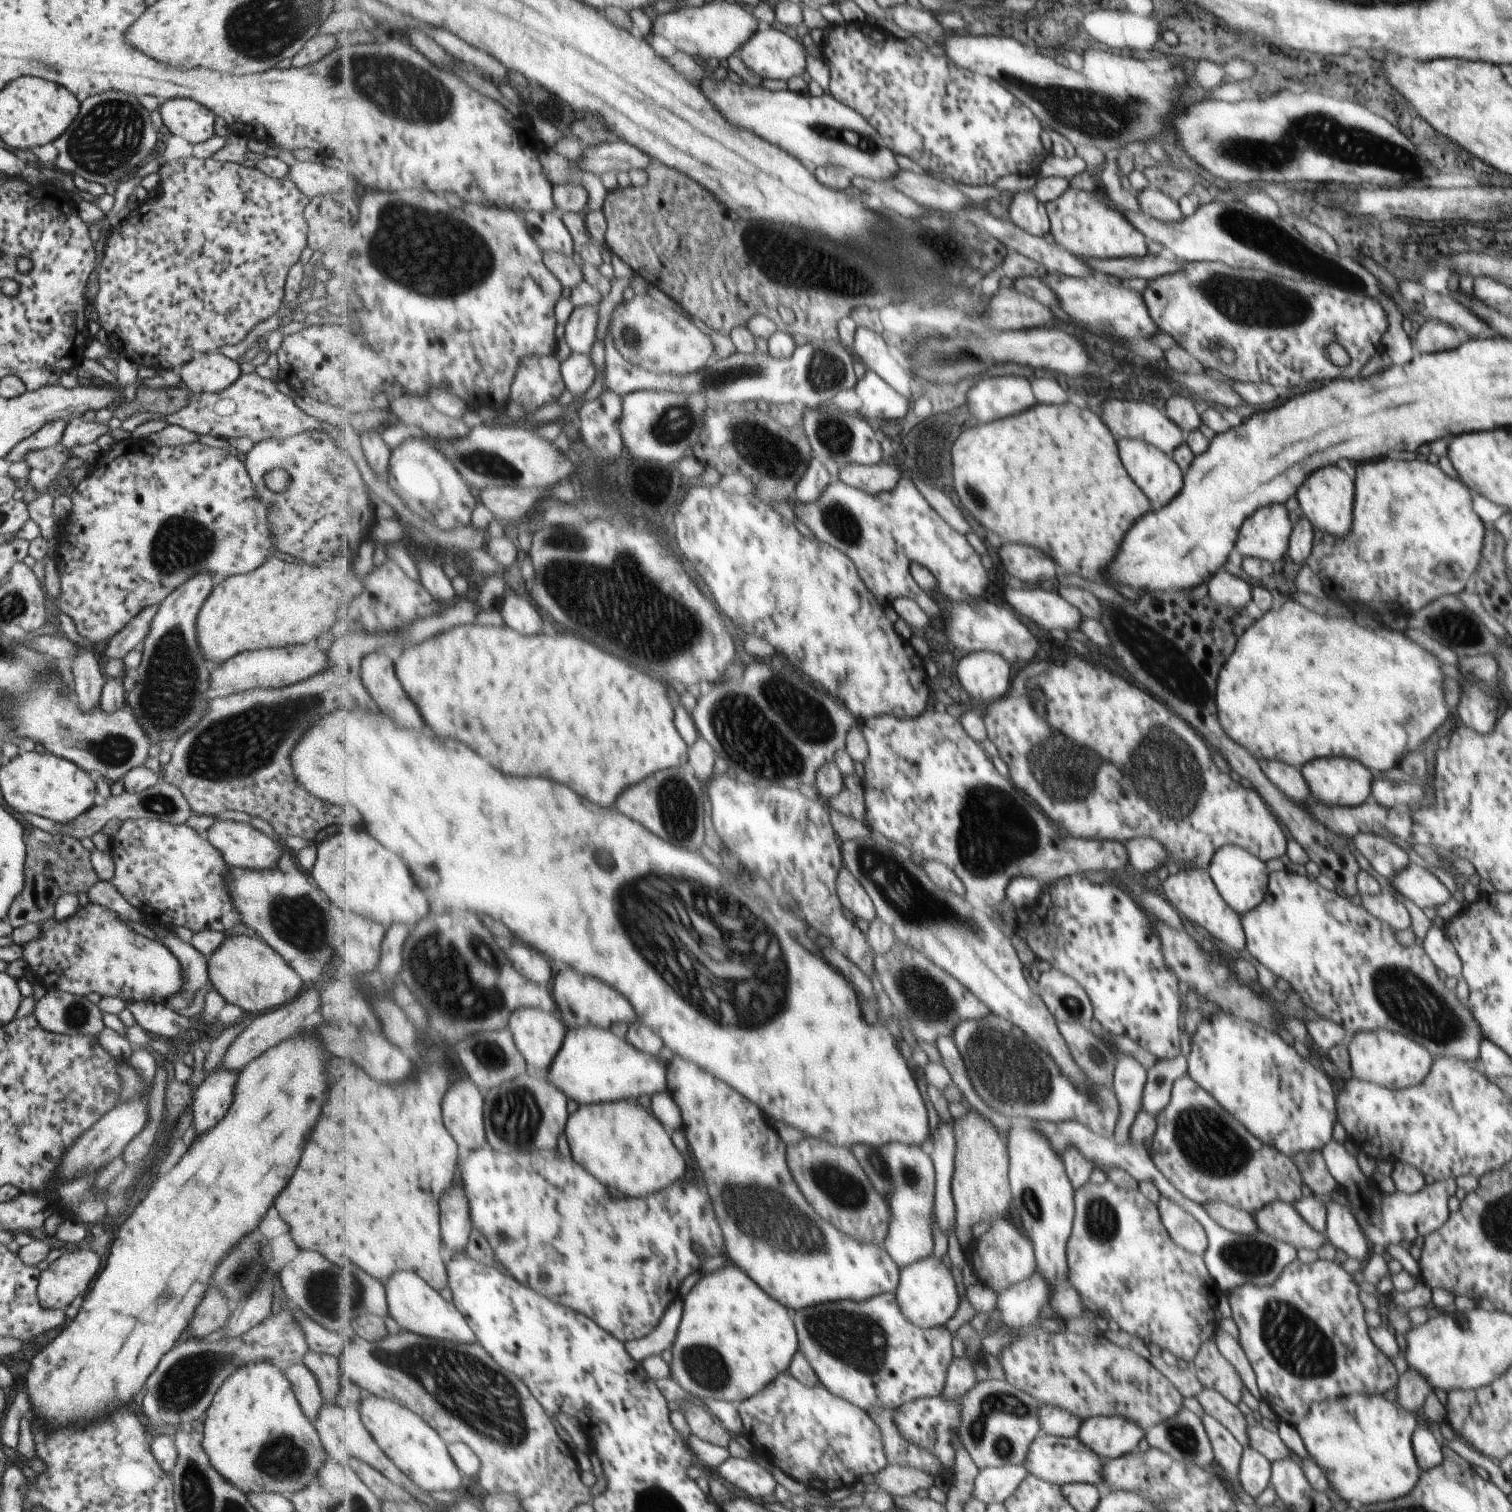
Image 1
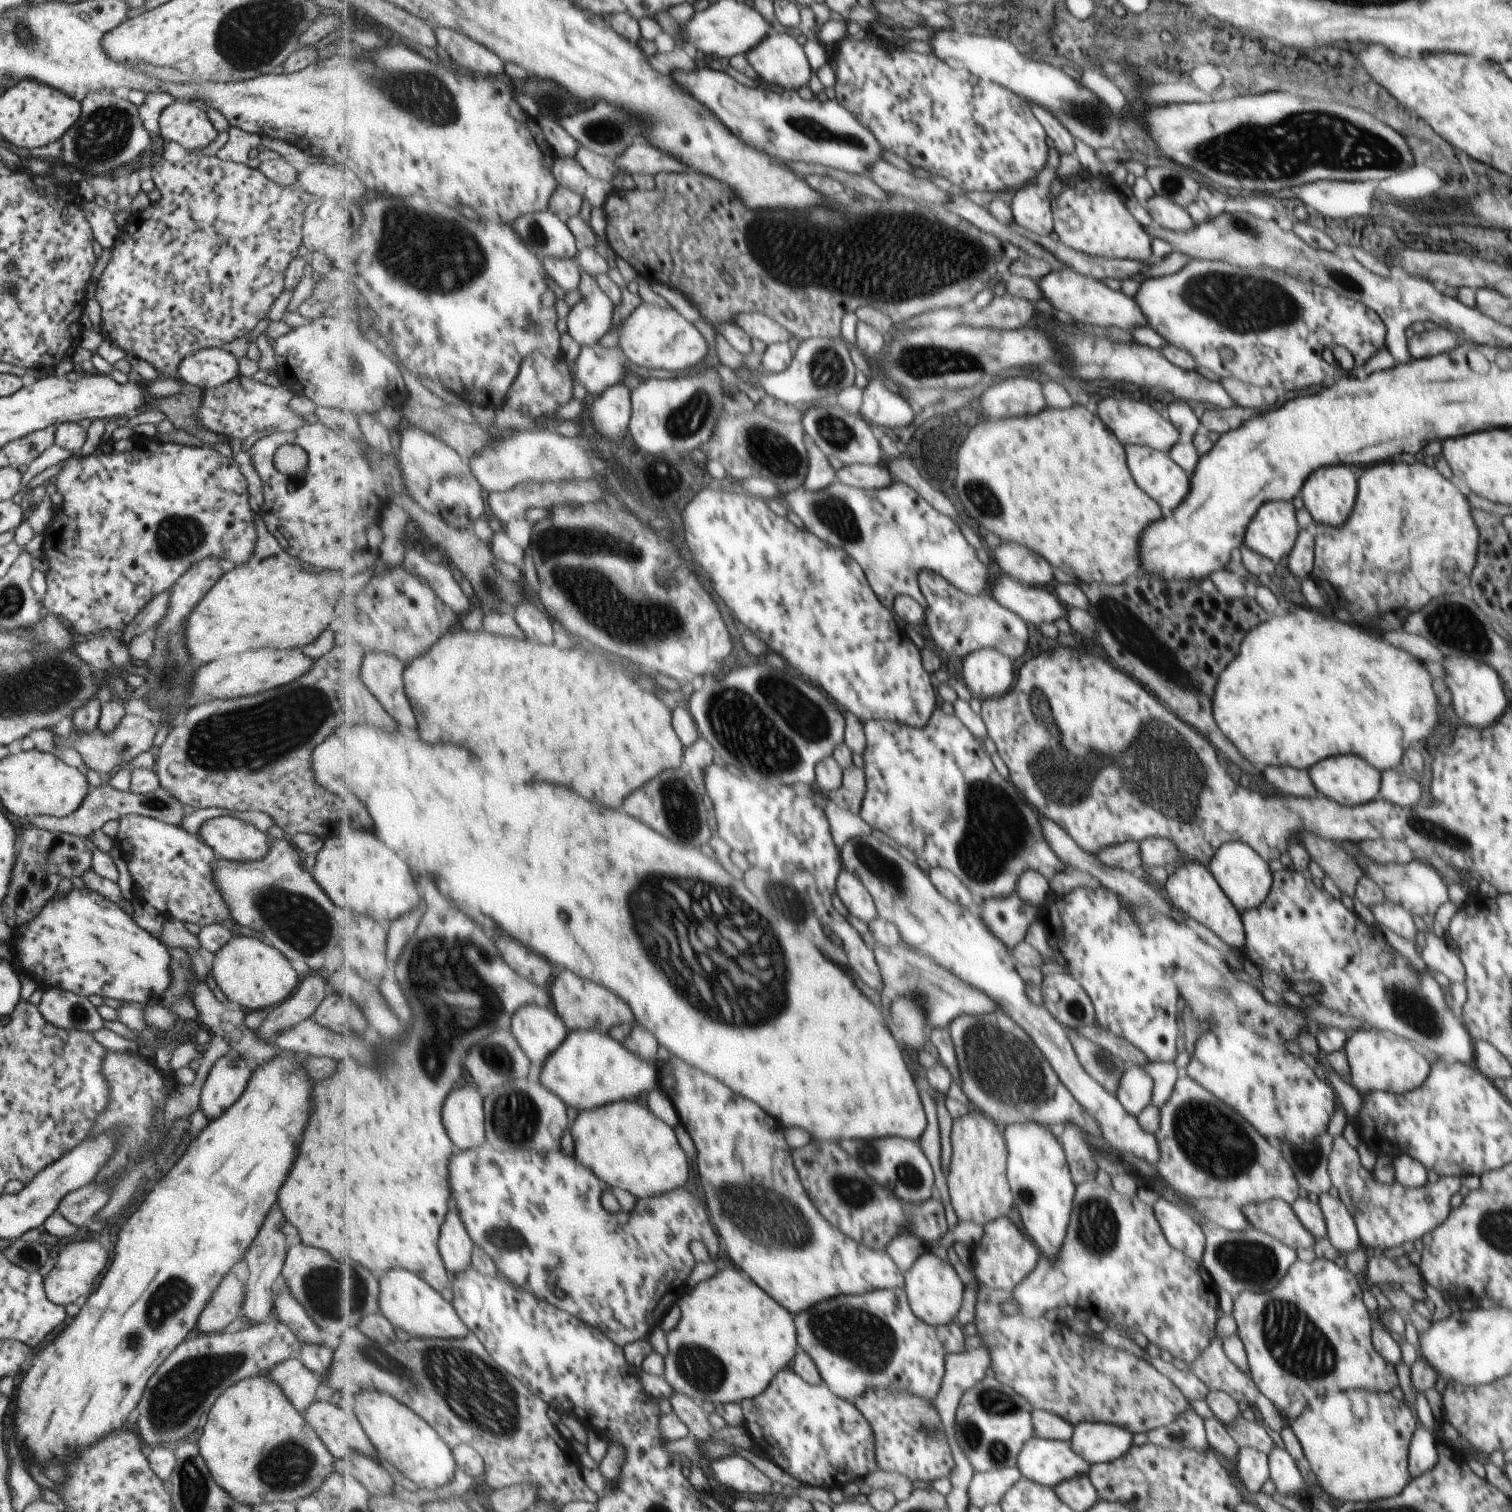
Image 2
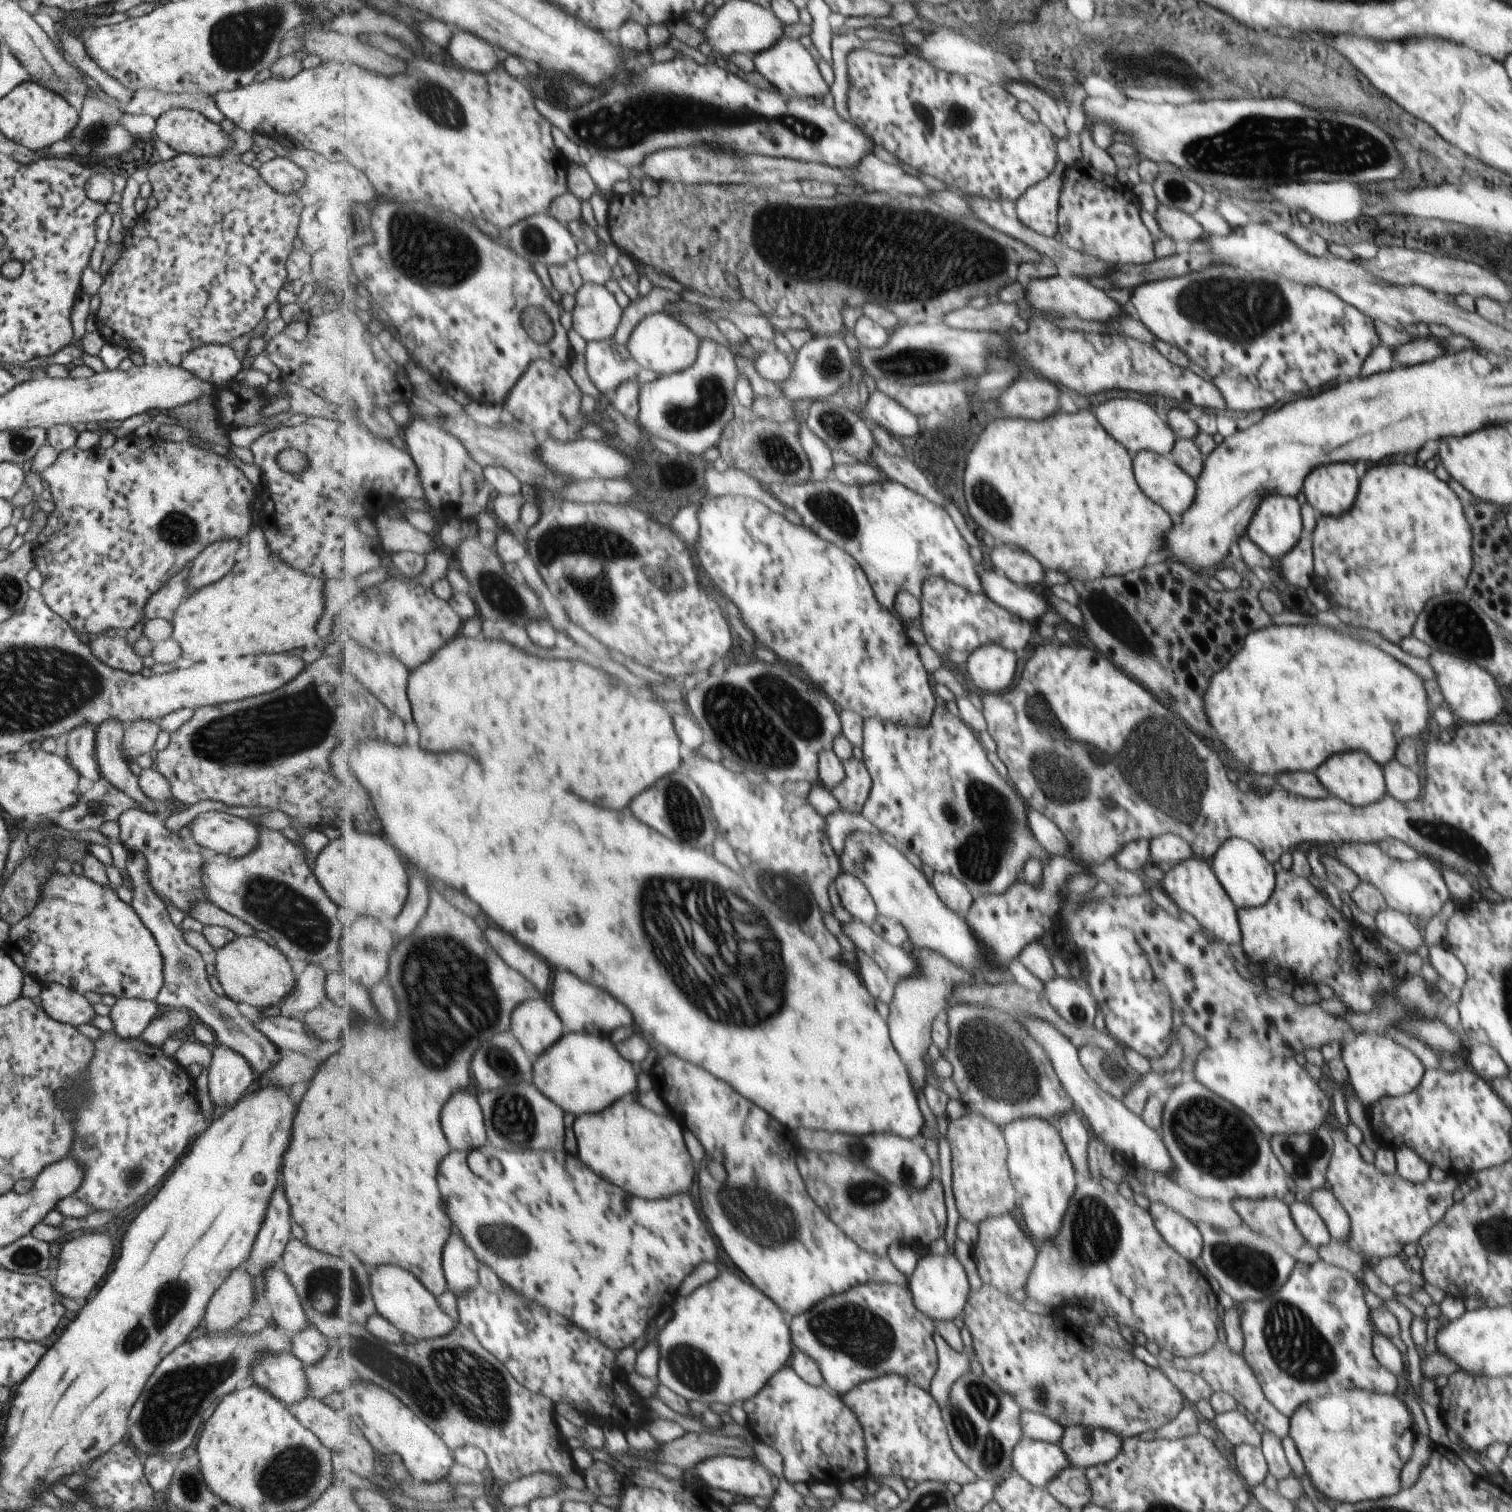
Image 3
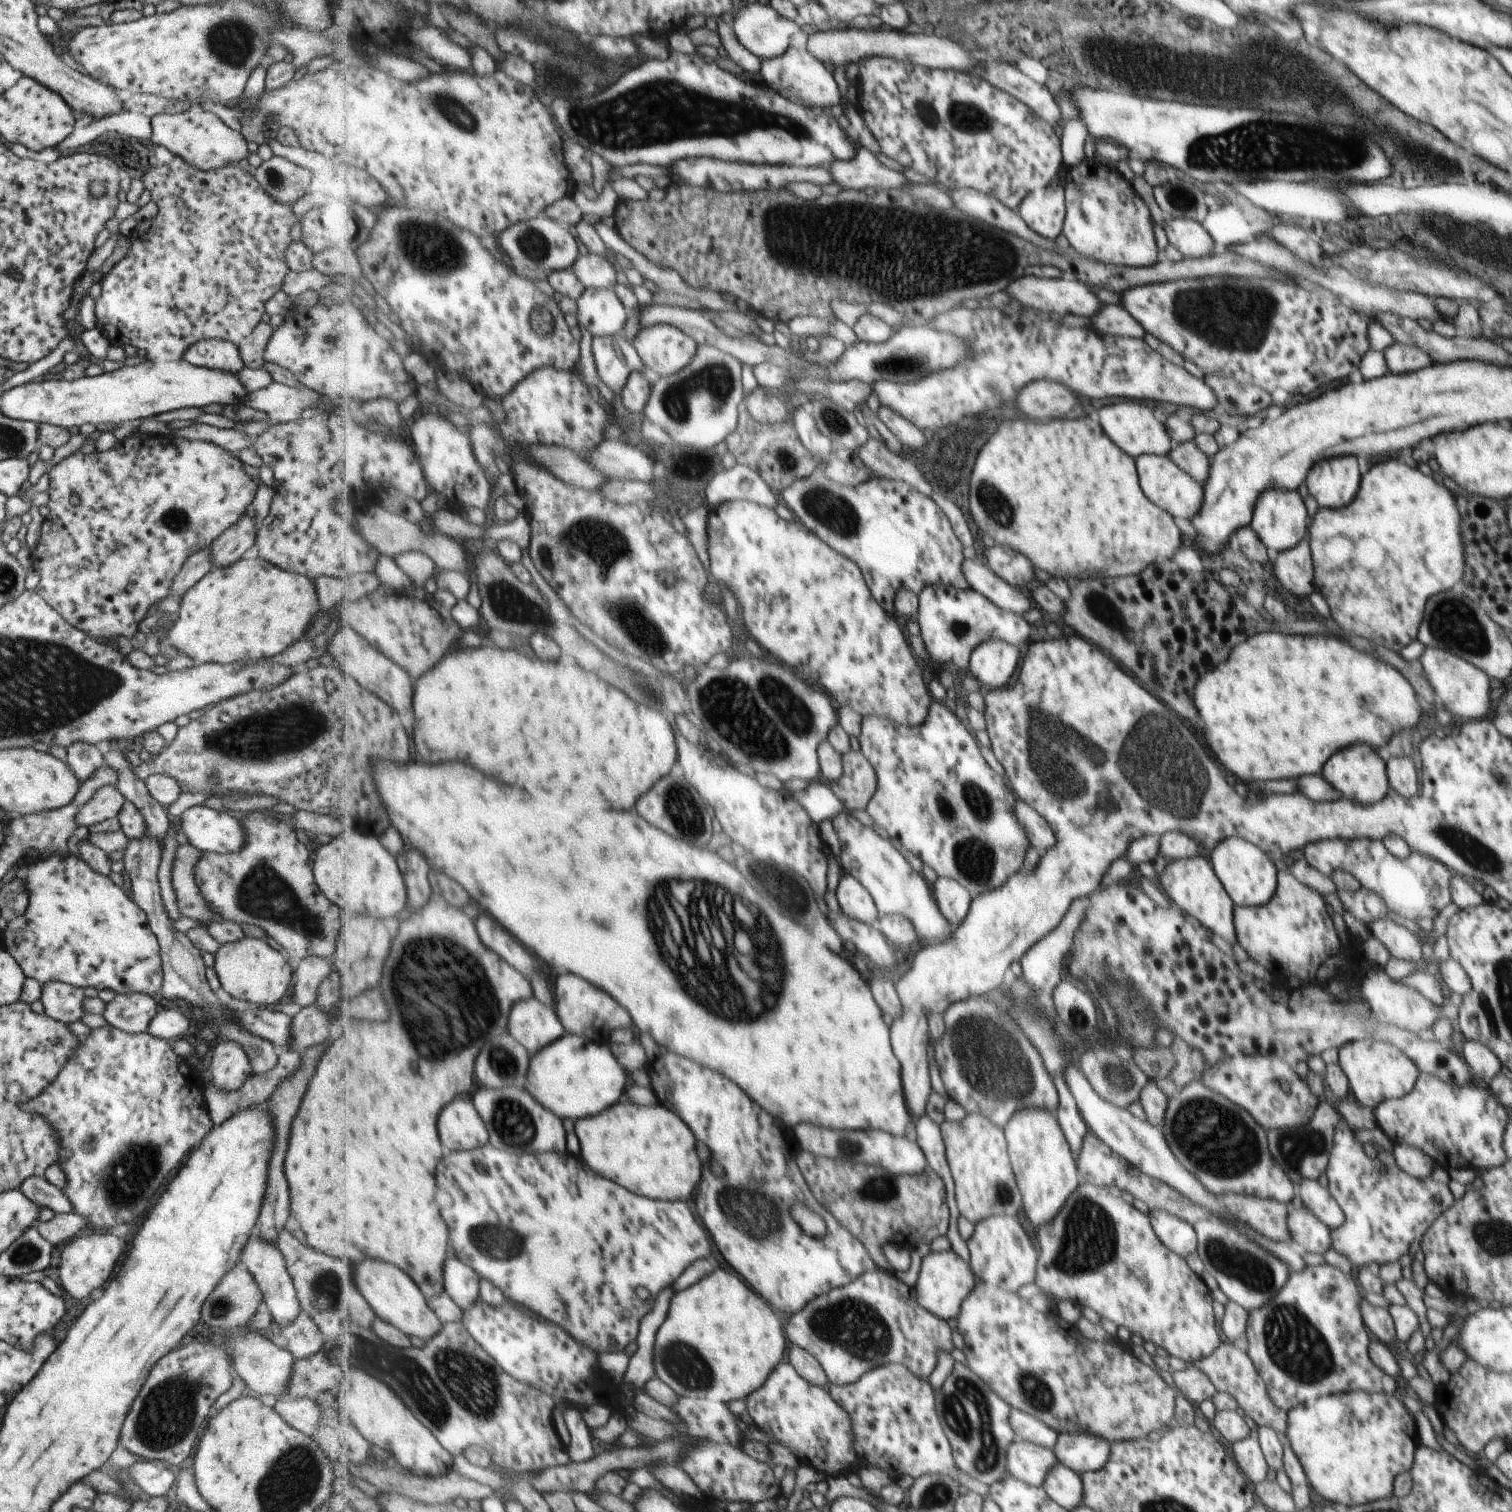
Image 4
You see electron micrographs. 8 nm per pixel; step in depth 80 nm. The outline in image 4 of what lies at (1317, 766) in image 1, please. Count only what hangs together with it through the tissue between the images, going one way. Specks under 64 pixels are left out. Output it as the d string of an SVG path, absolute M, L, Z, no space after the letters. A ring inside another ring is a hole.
M1355 743L1335 752L1329 762L1325 763L1321 776L1342 794L1342 798L1360 802L1362 805L1376 803L1388 792L1385 764L1377 756L1377 749L1372 749L1368 744Z

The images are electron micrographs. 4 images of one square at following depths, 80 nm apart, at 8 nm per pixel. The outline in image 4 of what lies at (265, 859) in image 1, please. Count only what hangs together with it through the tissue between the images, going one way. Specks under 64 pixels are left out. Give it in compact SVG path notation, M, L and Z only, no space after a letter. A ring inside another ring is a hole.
M205 805L188 808L179 816L177 828L201 852L232 853L244 843L244 829L237 819Z

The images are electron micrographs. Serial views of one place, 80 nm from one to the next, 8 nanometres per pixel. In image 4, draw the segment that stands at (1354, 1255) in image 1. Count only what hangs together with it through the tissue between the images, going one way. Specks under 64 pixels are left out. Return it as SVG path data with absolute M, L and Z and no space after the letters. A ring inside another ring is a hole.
M1303 1178L1299 1182L1299 1189L1299 1198L1303 1206L1315 1214L1315 1218L1323 1222L1328 1229L1339 1228L1344 1224L1346 1217L1343 1210L1328 1190L1319 1186L1316 1180Z

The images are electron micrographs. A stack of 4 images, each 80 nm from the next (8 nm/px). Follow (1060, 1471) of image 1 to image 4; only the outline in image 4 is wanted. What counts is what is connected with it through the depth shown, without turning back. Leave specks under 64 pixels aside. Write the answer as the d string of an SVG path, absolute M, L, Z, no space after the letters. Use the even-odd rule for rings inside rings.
M1016 1439L1006 1452L1007 1475L1034 1487L1041 1487L1045 1476L1057 1464L1053 1450Z

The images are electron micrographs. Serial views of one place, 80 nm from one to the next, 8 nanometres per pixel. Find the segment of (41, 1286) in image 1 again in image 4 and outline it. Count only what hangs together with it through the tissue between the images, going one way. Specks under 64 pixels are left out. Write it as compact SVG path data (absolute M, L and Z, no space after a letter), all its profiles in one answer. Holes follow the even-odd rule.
M95 1234L79 1236L67 1241L61 1250L57 1270L59 1273L59 1286L73 1298L85 1298L91 1290L97 1290L105 1284L105 1280L111 1276L115 1262L123 1254L125 1242L111 1234Z

